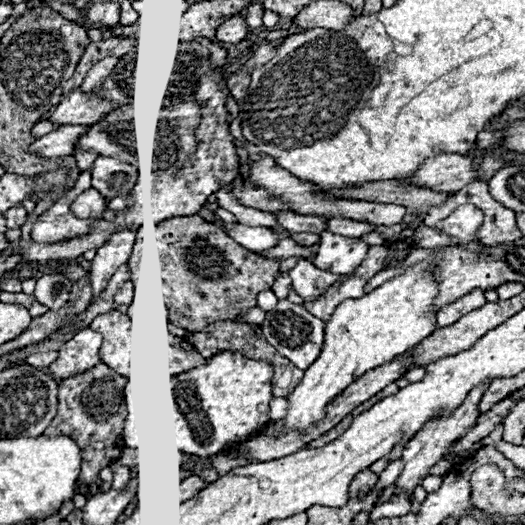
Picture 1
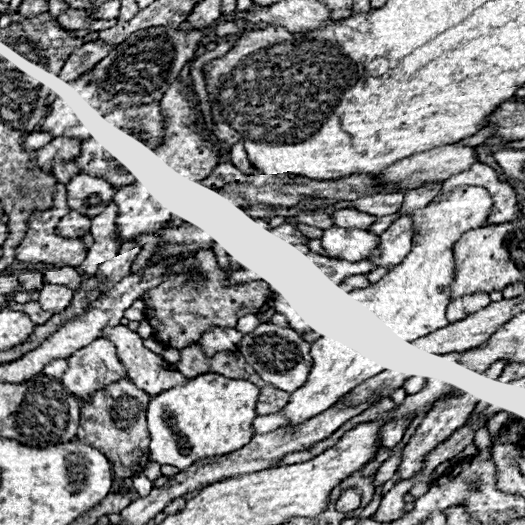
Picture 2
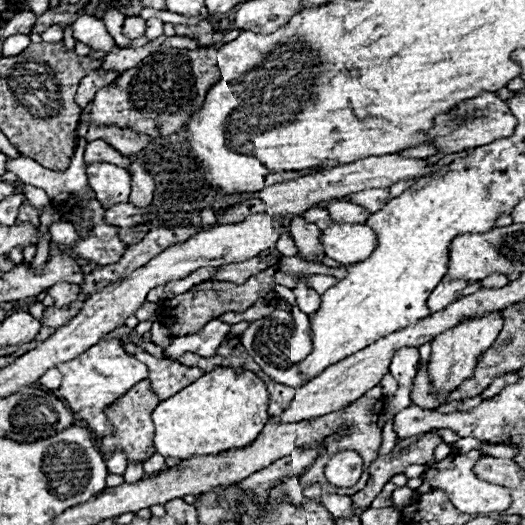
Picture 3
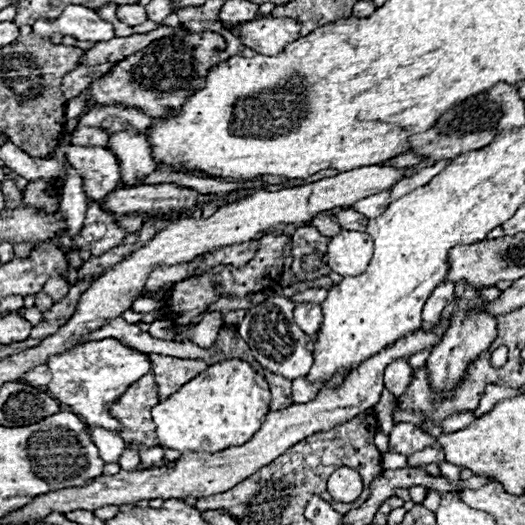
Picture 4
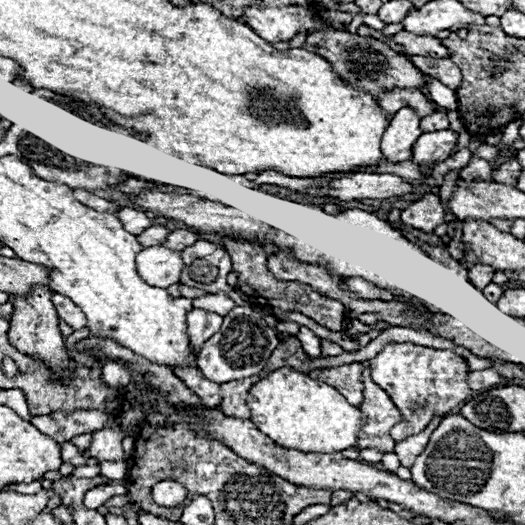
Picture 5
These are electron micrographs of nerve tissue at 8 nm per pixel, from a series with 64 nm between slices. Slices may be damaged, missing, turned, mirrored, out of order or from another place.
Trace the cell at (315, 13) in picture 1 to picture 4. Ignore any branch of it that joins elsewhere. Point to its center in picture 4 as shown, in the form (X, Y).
(267, 36)

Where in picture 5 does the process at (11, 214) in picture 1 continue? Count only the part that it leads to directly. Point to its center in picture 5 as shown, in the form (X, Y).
(507, 173)

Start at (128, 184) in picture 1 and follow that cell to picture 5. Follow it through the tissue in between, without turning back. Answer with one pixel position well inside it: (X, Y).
(431, 147)

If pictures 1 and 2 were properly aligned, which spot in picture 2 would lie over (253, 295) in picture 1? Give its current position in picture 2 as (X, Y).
(237, 319)

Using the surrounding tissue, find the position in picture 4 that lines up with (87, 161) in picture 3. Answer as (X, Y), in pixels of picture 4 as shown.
(75, 148)

